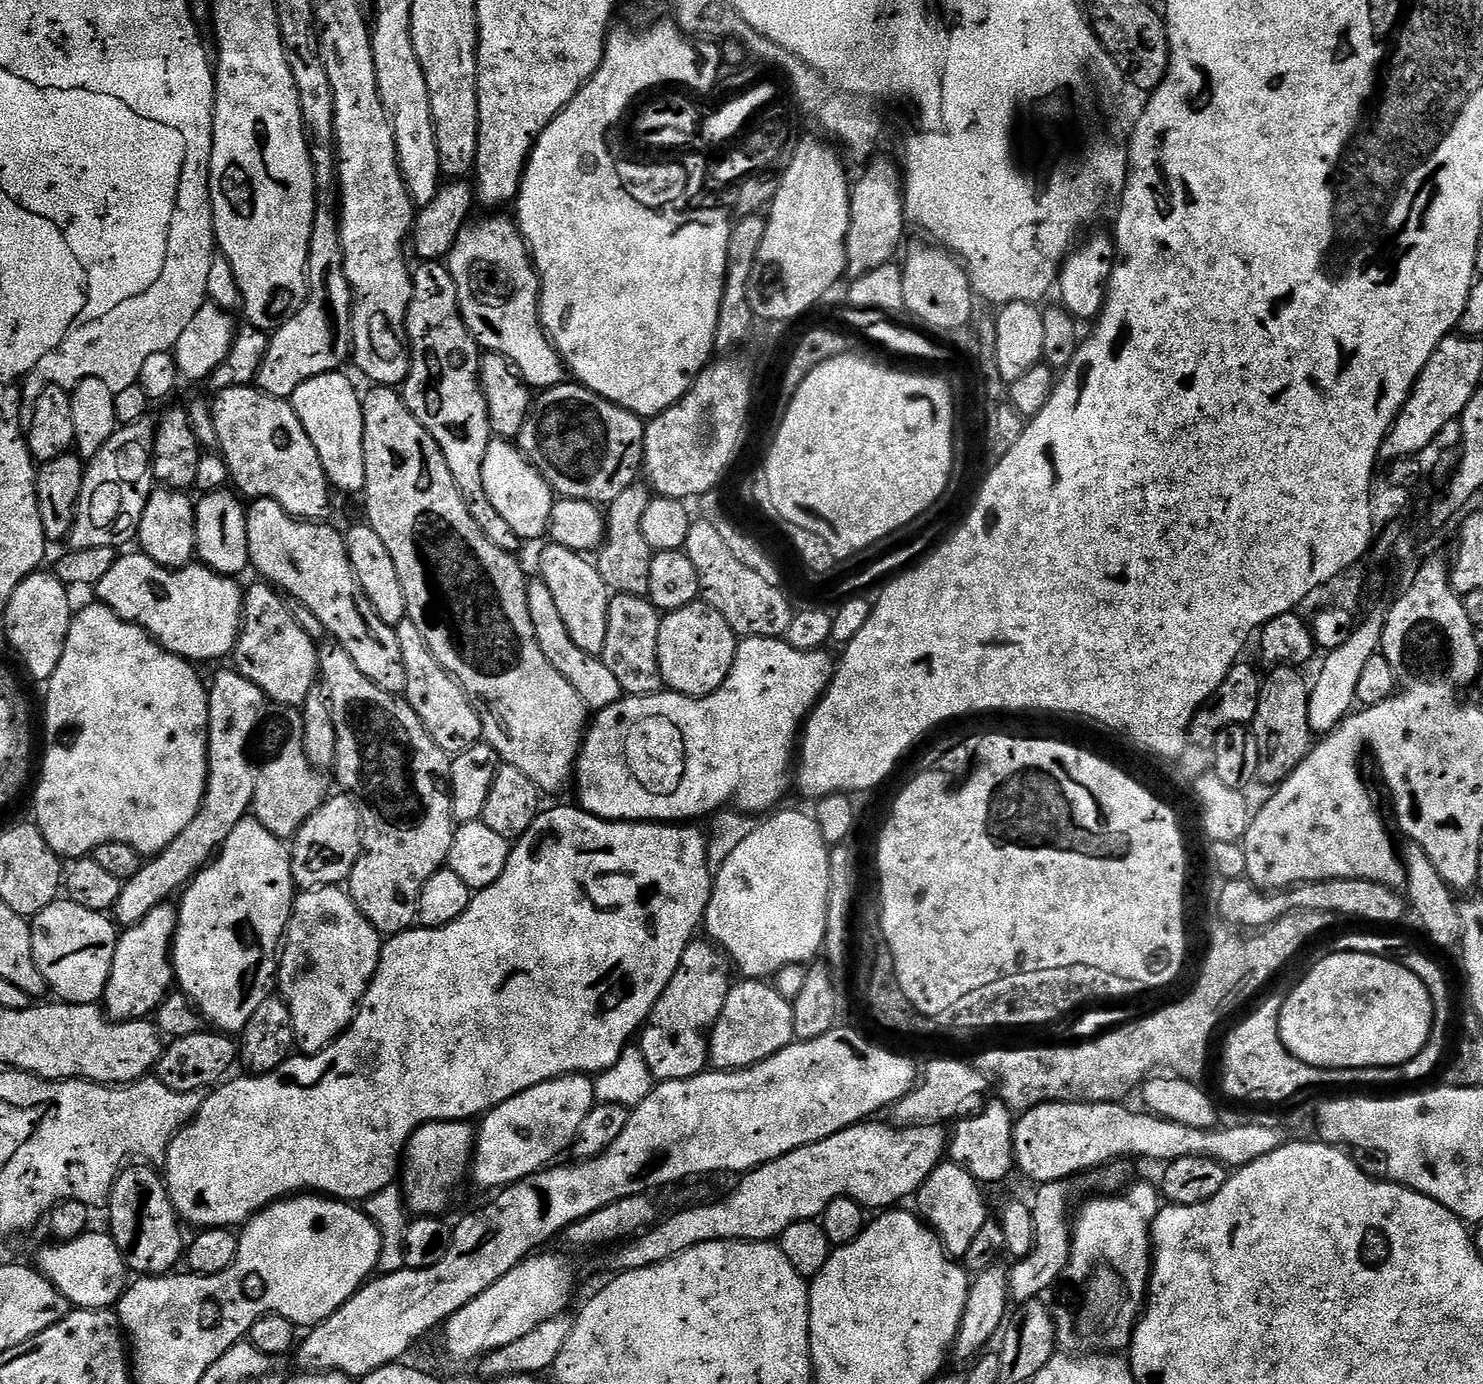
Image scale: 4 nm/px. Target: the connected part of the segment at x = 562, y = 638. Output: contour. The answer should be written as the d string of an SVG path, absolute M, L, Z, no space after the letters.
M532 578L528 581L528 605L530 606L530 622L534 622L534 634L538 638L538 646L542 646L542 654L578 690L582 698L584 707L593 713L602 711L604 708L614 706L625 695L622 686L618 686L618 678L606 670L603 659L598 656L586 654L586 650L581 650L574 643L574 638L570 638L570 630L562 622L562 614L558 614L558 605L550 595L550 590L546 590L546 582L539 578Z

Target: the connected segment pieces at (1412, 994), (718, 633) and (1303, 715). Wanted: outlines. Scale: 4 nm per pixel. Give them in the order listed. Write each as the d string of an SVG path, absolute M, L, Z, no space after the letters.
M1357 952L1327 955L1279 1005L1280 1037L1286 1050L1315 1068L1396 1068L1415 1058L1433 1039L1432 1024L1437 1023L1436 1008L1422 978L1406 970L1399 960L1389 960L1387 956Z
M697 602L690 606L682 606L682 610L667 613L660 621L658 630L658 666L662 670L664 688L677 692L680 696L699 698L713 696L726 682L730 670L734 666L738 637L734 630L730 630L730 622L718 614L706 603Z
M1276 666L1269 676L1263 677L1258 698L1258 714L1254 714L1250 725L1254 738L1258 742L1258 770L1256 780L1259 783L1278 786L1297 766L1304 761L1312 749L1314 733L1310 726L1309 681L1299 667Z

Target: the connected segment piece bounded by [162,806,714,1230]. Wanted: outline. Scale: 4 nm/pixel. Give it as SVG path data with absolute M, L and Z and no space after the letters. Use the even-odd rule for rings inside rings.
M573 806L573 808L552 808L549 812L547 812L547 810L541 811L539 815L537 815L534 823L530 826L530 830L526 830L524 835L519 837L519 839L511 845L508 853L508 861L506 862L506 870L502 870L498 882L494 882L489 888L479 889L479 891L473 895L468 909L463 912L457 920L450 922L445 928L413 926L409 928L407 932L389 935L387 939L383 941L380 950L380 961L376 967L376 976L369 982L364 999L361 1000L360 1007L356 1010L356 1016L352 1019L352 1025L344 1031L343 1036L339 1036L334 1043L330 1046L326 1046L321 1052L293 1054L285 1060L282 1066L275 1068L273 1072L243 1074L244 1076L238 1077L237 1080L229 1079L227 1082L221 1083L219 1087L209 1091L207 1095L205 1095L202 1106L198 1110L198 1114L188 1124L185 1124L184 1127L181 1128L179 1134L170 1142L167 1157L162 1164L162 1176L168 1185L168 1193L172 1199L172 1205L176 1208L176 1213L179 1214L181 1221L188 1223L189 1220L194 1226L193 1229L196 1230L203 1230L205 1228L235 1229L237 1226L247 1224L256 1213L260 1212L263 1208L267 1208L268 1205L297 1194L319 1194L345 1202L366 1201L374 1194L378 1194L379 1192L393 1187L392 1179L394 1179L395 1176L397 1179L398 1169L401 1167L404 1148L408 1144L408 1139L410 1139L424 1124L442 1122L443 1120L466 1120L472 1122L491 1112L492 1109L497 1108L502 1102L506 1102L510 1098L514 1098L518 1094L522 1094L526 1090L530 1090L534 1086L538 1086L547 1080L553 1080L559 1076L571 1076L573 1074L599 1074L614 1067L615 1063L619 1060L619 1056L623 1054L624 1049L629 1047L631 1040L628 1039L630 1039L632 1035L633 1039L633 1037L643 1029L645 1022L648 1020L648 1015L651 1014L654 1010L654 1006L658 1002L658 998L662 998L662 994L666 990L670 978L674 978L674 970L678 970L678 962L682 962L682 954L686 954L686 946L694 939L697 933L701 931L704 923L704 915L706 914L708 903L712 897L714 876L708 866L708 841L705 833L703 831L700 833L696 828L699 827L693 826L688 822L625 822L622 820L603 820L601 816L590 814L579 806Z

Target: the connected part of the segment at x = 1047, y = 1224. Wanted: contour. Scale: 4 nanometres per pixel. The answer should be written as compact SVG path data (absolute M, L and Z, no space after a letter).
M1113 1162L1081 1175L1075 1183L1067 1180L1055 1180L1049 1184L1041 1184L1035 1189L1036 1197L1030 1200L1034 1230L1034 1249L1027 1257L1017 1259L1011 1265L1008 1274L1008 1294L1013 1301L1035 1301L1037 1298L1040 1298L1040 1295L1055 1280L1057 1283L1063 1277L1068 1265L1068 1255L1072 1249L1072 1224L1070 1223L1070 1212L1068 1216L1068 1207L1071 1206L1072 1199L1076 1196L1076 1188L1080 1192L1092 1192L1088 1194L1096 1194L1101 1190L1108 1194L1119 1193L1130 1180L1126 1165L1127 1163L1124 1162Z

